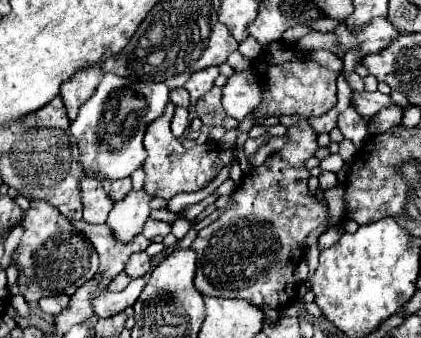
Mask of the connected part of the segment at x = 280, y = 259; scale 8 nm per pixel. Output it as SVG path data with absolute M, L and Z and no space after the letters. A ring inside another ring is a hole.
M303 118L291 128L287 128L287 144L271 154L261 166L251 168L243 182L231 194L231 200L225 212L207 228L203 228L191 248L197 252L197 272L195 272L195 288L203 296L217 296L217 298L243 298L255 306L269 304L271 308L279 308L289 304L297 294L297 282L293 272L305 254L305 238L309 230L327 222L327 206L323 206L315 196L309 194L307 182L311 178L309 170L303 166L309 160L317 146L317 134Z

